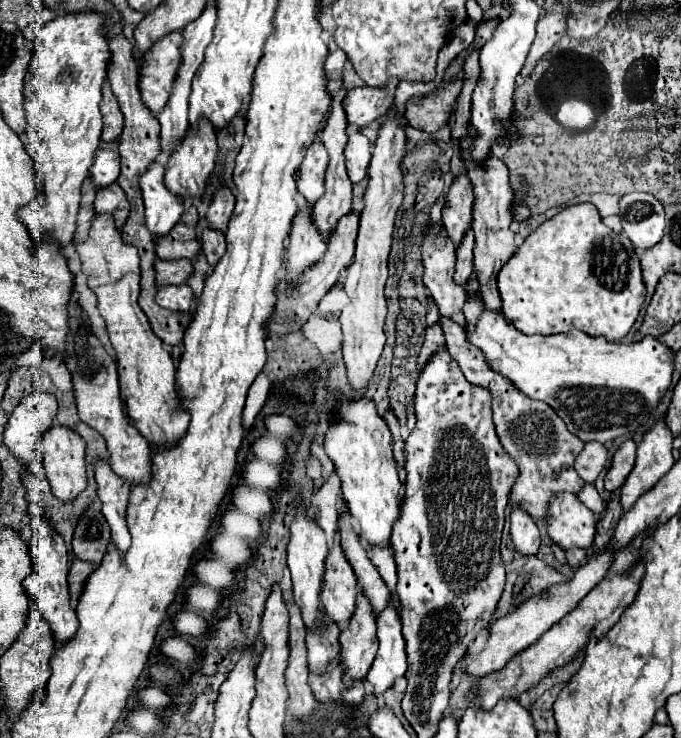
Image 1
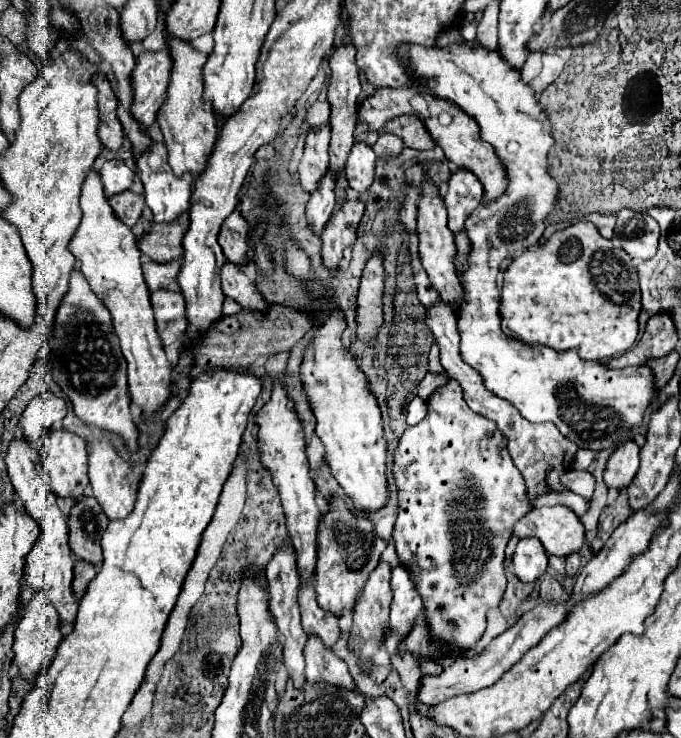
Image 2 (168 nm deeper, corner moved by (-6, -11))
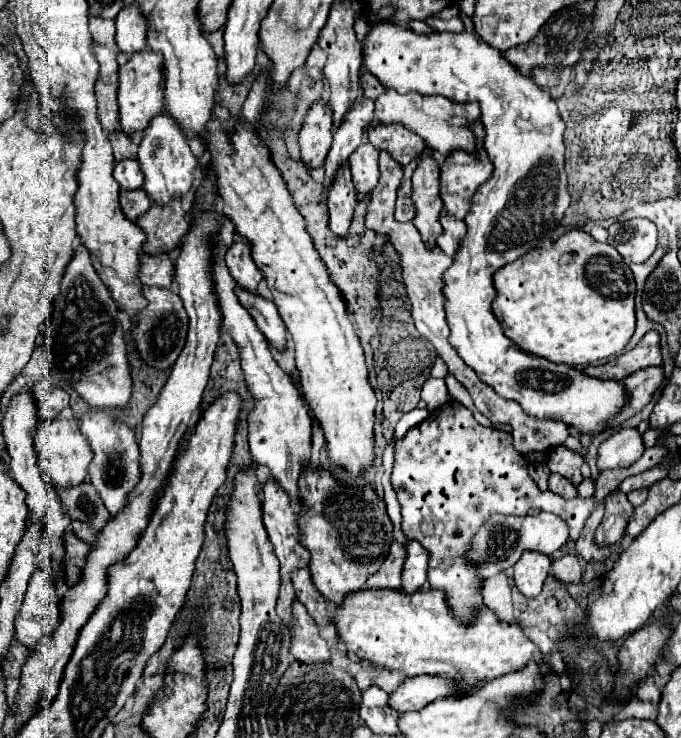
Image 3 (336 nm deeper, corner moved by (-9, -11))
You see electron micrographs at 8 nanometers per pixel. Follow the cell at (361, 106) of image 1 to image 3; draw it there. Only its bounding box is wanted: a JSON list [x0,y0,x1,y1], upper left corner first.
[374,89,480,155]

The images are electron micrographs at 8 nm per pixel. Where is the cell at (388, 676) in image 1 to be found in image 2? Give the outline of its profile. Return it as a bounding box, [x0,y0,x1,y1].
[383,563,423,655]

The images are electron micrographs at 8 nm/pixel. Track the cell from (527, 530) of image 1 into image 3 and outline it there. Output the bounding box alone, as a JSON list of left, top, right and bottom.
[514,551,552,597]

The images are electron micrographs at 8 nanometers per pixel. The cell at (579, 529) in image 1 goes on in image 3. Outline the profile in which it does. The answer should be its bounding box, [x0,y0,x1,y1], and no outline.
[470,511,570,579]

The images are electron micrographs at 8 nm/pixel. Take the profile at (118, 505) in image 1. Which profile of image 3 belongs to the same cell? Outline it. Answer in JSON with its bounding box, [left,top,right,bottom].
[80,411,142,517]

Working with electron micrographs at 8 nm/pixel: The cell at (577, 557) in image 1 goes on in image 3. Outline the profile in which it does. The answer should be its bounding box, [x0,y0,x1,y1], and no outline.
[550,555,582,583]

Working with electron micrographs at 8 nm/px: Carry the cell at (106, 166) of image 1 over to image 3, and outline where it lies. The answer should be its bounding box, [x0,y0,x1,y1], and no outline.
[114,159,142,189]

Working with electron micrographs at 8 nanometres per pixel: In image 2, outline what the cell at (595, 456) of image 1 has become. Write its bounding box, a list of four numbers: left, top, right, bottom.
[561,471,595,499]

